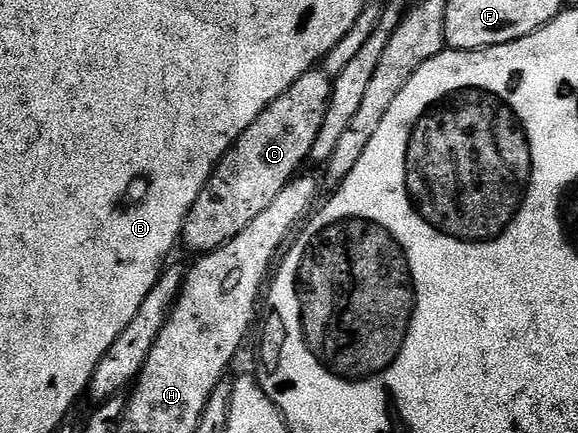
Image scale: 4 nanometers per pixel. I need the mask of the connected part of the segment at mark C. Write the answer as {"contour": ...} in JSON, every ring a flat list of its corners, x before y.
{"contour":[[322,68,310,69,308,73,301,75,301,79,297,79,297,83,293,83,293,87,289,87,289,91,285,91,285,95,273,99,273,103,269,103,269,107,265,107,265,111,257,115,257,119,239,137,236,145,238,152,227,154,219,161,219,166,205,183,201,195,197,195,197,203,193,203,183,224,182,248,192,249,195,255,204,255,221,248,241,235,241,231,245,231,245,227,249,227,249,223,253,223,253,219,257,219,257,215,261,215,261,211,265,211,265,207,269,207,269,203,273,203,273,199,281,195,286,185,302,170,299,168,302,167,303,160,306,162,311,154,313,139,317,139,317,131,321,129,325,111,329,107,331,82,332,78]]}

